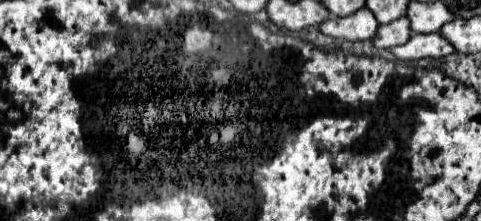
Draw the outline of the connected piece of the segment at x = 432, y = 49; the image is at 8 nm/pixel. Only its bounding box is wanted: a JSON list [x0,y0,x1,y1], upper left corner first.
[389,33,453,61]

